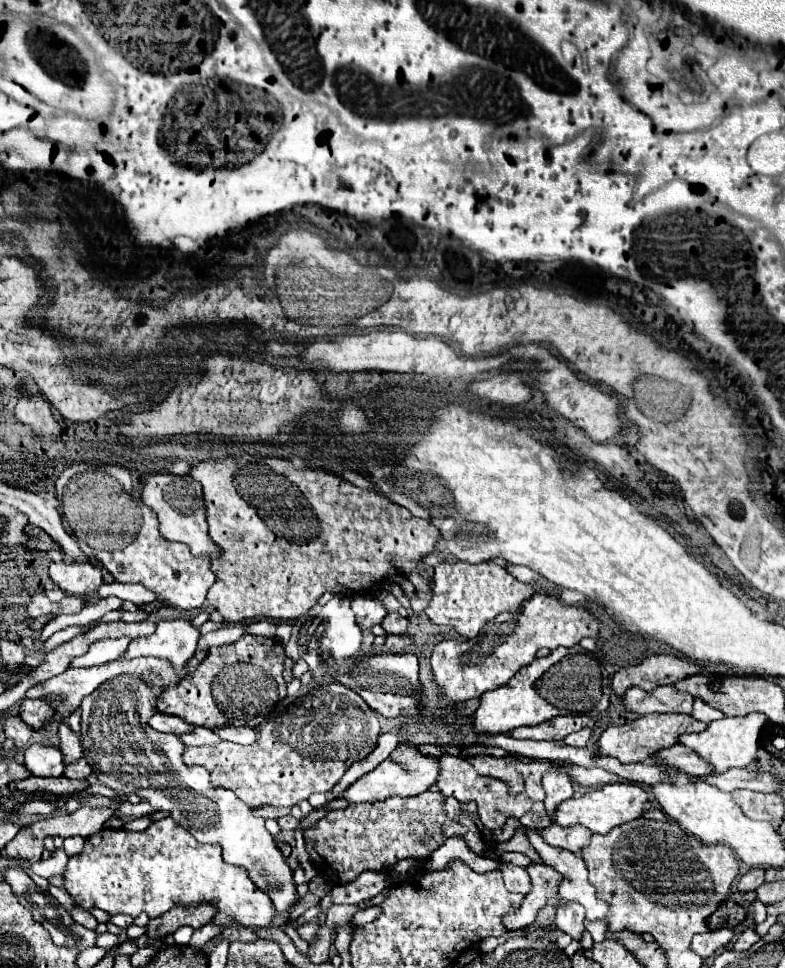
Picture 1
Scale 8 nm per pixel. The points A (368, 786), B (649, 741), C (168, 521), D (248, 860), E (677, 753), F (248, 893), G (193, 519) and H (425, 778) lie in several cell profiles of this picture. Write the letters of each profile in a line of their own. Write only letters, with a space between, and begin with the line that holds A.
A H
B
C G
D
E
F

